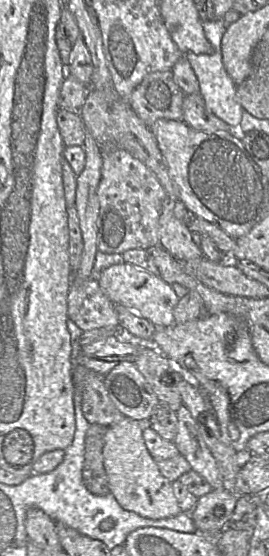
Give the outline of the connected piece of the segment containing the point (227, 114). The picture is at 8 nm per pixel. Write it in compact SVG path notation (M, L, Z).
M208 19L202 22L206 39L212 47L212 53L196 54L184 53L199 81L199 94L203 97L206 107L217 117L226 122L232 130L237 130L243 114L243 107L238 101L236 85L229 76L222 60L221 39L227 25L221 19Z

